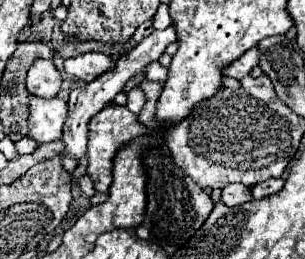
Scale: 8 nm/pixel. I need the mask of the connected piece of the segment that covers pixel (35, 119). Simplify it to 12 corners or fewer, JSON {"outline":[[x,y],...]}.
{"outline":[[29,97],[27,137],[61,139],[67,103]]}

